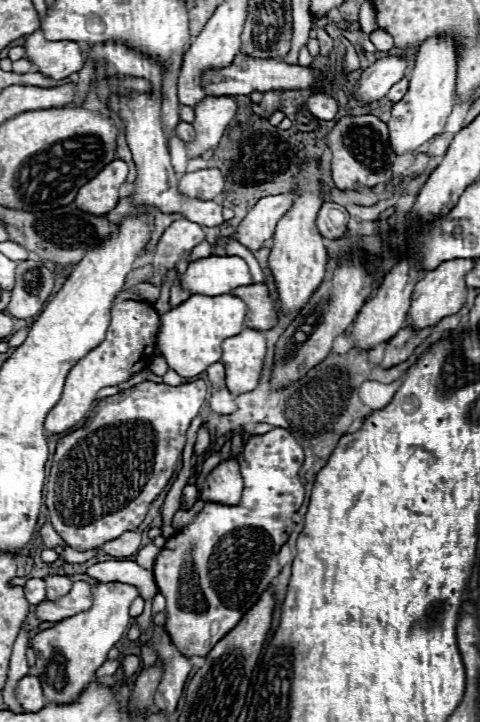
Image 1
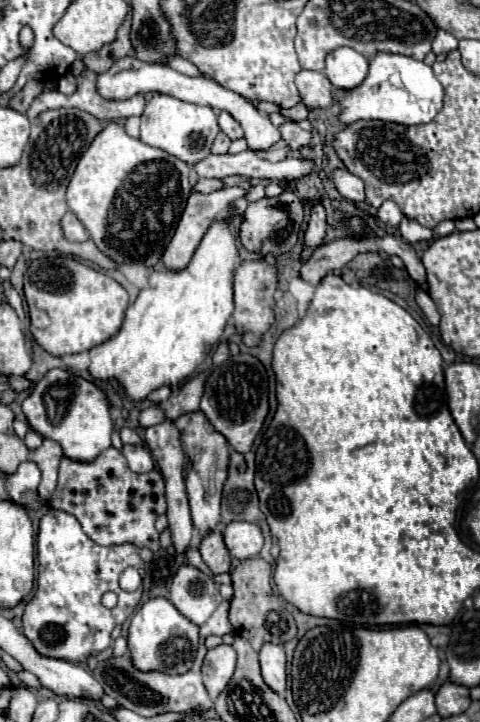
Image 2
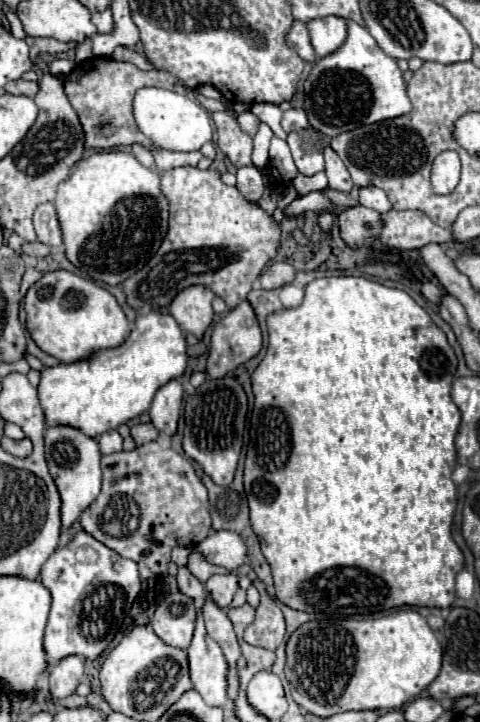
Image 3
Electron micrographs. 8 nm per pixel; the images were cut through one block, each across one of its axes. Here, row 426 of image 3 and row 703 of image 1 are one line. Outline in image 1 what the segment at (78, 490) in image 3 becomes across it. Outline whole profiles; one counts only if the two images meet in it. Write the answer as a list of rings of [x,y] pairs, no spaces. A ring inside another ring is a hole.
[[[98,582],[94,586],[94,606],[88,612],[70,616],[32,638],[30,646],[36,652],[32,672],[40,678],[48,704],[72,704],[92,682],[96,682],[96,670],[108,660],[108,650],[128,630],[128,608],[138,596],[138,588],[130,584]]]

